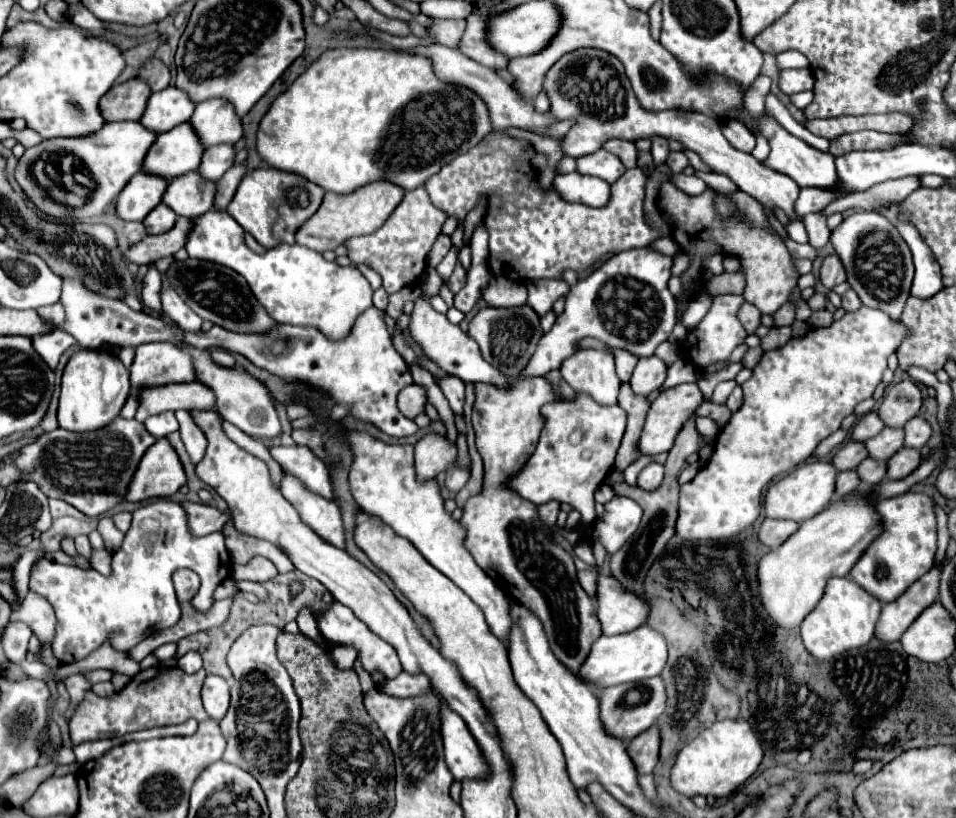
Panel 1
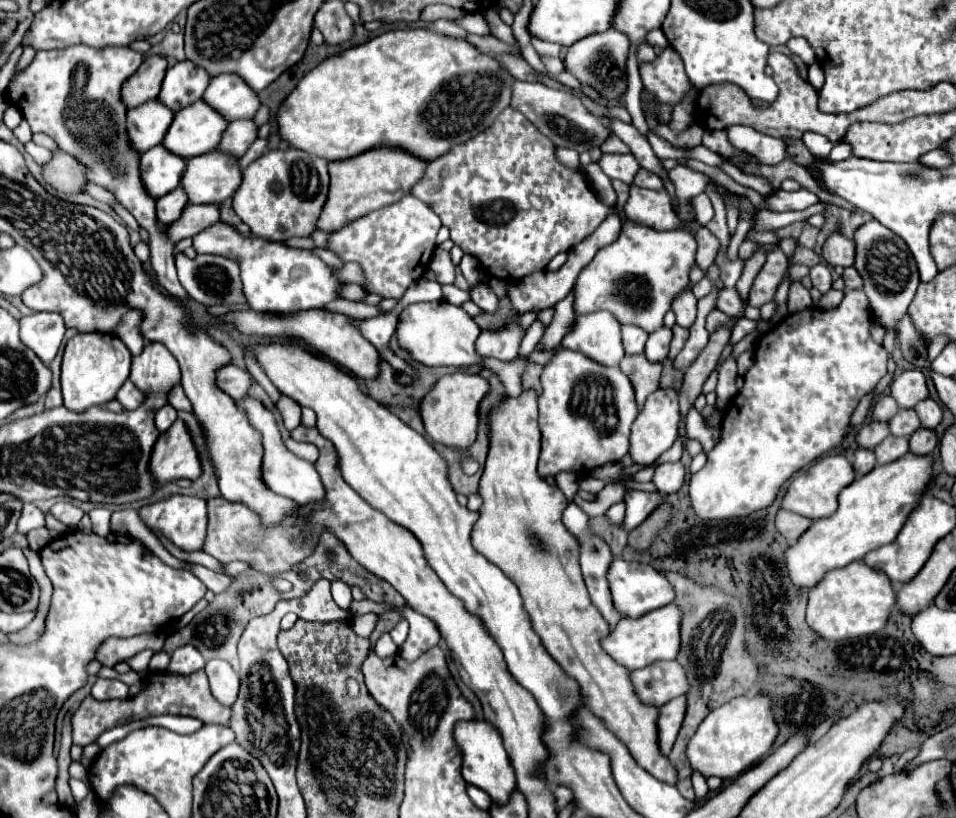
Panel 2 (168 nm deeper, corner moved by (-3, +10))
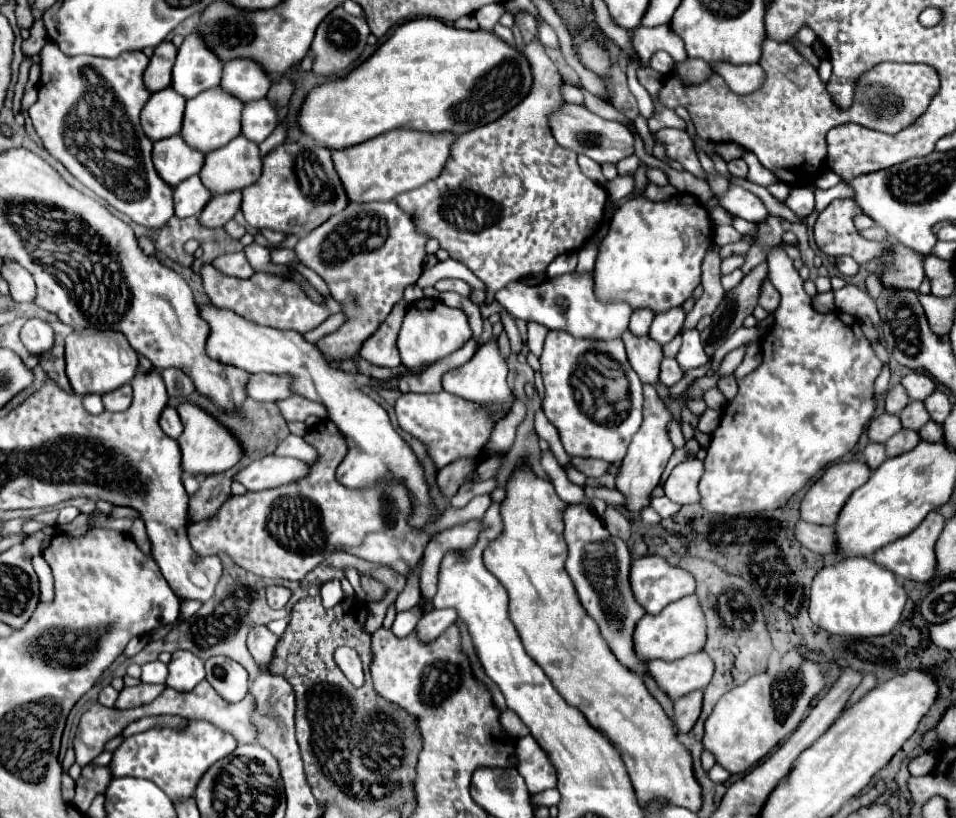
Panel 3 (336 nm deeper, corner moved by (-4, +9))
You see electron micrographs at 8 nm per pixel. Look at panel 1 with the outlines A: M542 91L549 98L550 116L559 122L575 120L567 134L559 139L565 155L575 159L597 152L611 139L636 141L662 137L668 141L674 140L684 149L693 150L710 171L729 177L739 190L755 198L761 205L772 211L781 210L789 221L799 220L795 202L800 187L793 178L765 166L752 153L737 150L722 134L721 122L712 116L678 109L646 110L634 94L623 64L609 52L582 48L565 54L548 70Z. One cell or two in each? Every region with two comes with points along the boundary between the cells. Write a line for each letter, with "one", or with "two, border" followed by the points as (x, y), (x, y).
A: one

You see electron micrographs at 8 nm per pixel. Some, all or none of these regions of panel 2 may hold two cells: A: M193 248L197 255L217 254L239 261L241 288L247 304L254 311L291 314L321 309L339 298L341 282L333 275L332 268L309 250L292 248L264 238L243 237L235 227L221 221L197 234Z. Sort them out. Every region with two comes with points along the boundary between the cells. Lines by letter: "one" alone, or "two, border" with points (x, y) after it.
A: one

